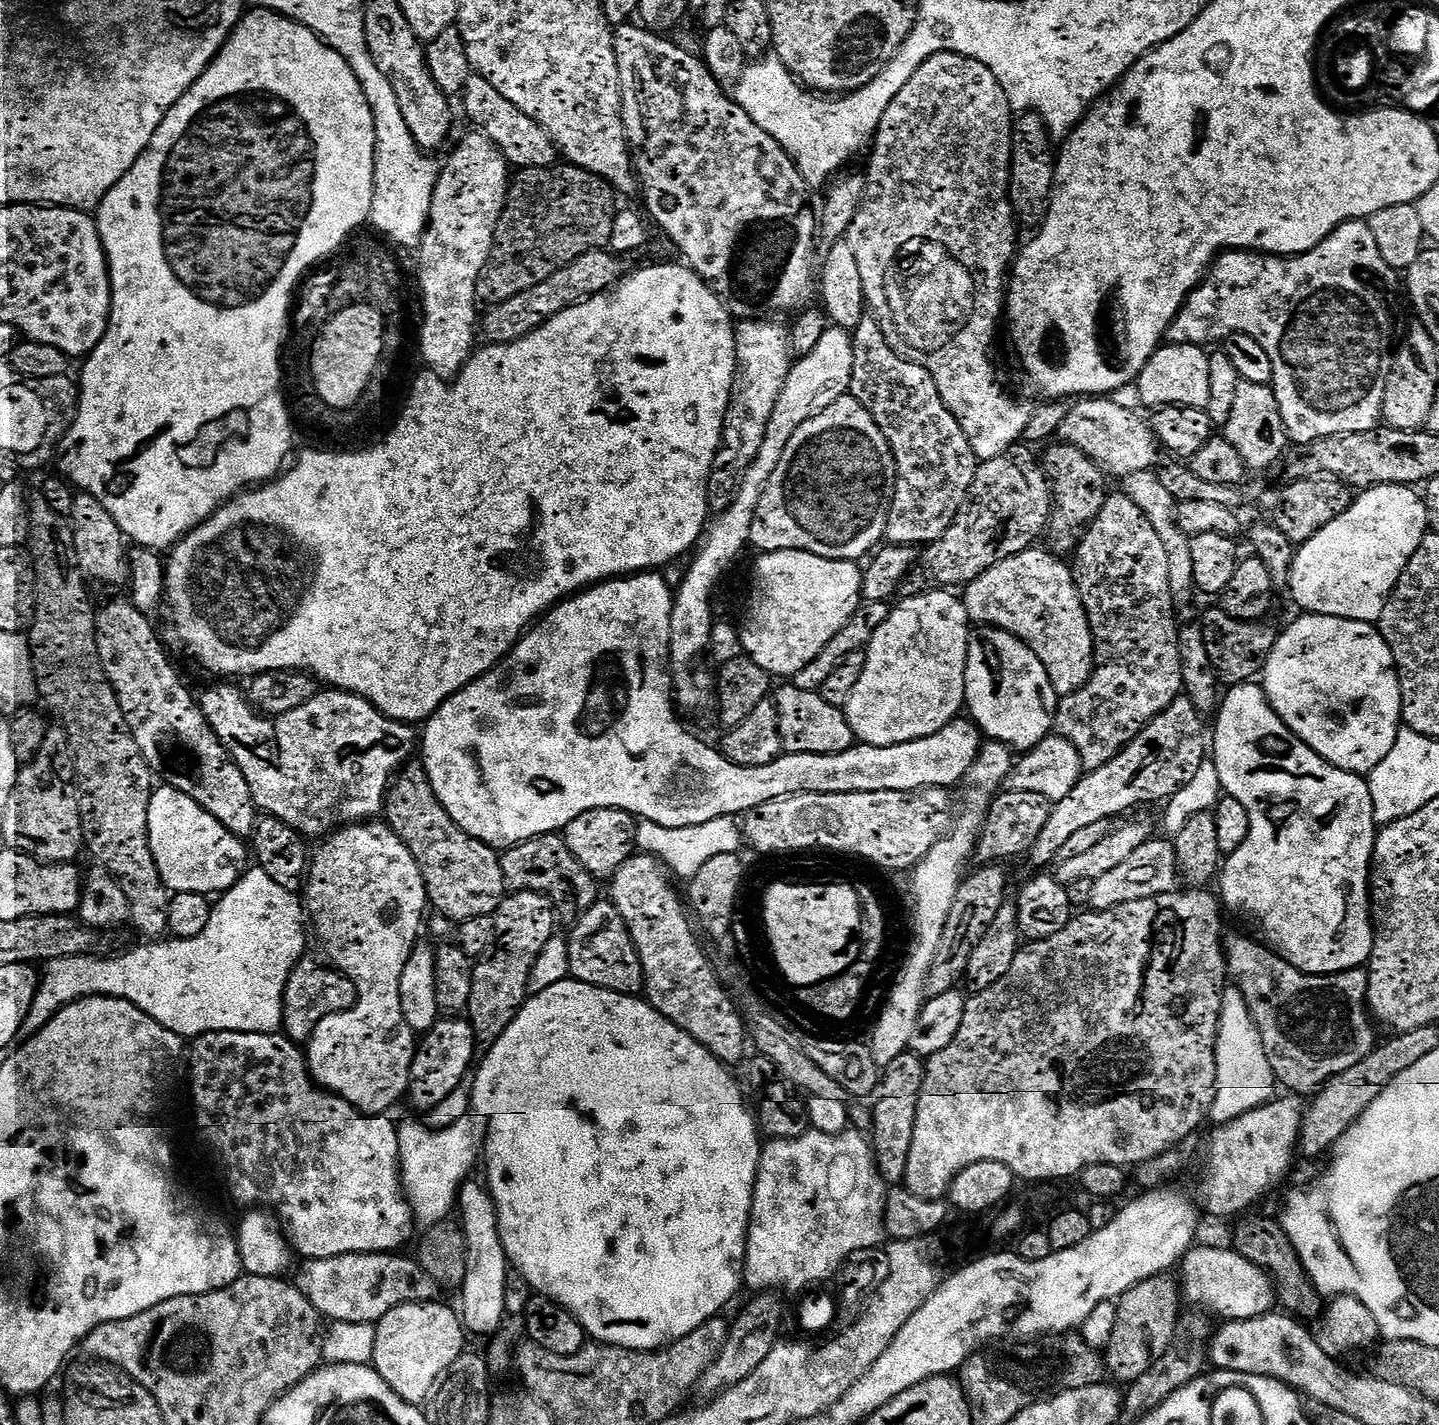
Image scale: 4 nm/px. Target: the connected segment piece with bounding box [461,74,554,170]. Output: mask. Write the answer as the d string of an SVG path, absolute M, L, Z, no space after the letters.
M472 74L462 93L464 112L485 132L487 143L518 170L546 168L553 163L554 145L549 135L526 114L518 111L510 102L495 92L485 79Z

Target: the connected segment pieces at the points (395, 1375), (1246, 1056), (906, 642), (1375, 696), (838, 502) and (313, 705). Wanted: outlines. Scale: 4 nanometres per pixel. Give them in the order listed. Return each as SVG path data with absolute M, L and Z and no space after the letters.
M444 1302L403 1304L375 1324L376 1337L371 1367L407 1404L427 1405L441 1380L448 1375L454 1358L466 1351L466 1329L461 1317Z
M1238 990L1225 991L1224 1001L1220 1007L1218 1044L1222 1049L1222 1067L1218 1072L1216 1097L1212 1103L1210 1120L1217 1126L1223 1126L1231 1124L1239 1116L1245 1116L1247 1112L1267 1105L1273 1099L1274 1069L1268 1061L1267 1053L1264 1052L1264 1043L1256 1023L1252 1020L1248 1004Z
M924 590L904 598L872 635L865 666L850 694L846 715L860 744L890 748L930 738L957 719L965 707L966 654L970 621L959 595Z
M1296 620L1273 642L1268 661L1262 664L1264 695L1268 698L1269 706L1280 713L1280 721L1327 764L1347 772L1367 774L1382 763L1386 754L1390 754L1401 731L1400 686L1375 639L1372 641L1370 637L1363 636L1356 629L1359 627L1348 622L1321 624L1324 625L1320 632L1304 633L1303 622Z
M852 395L838 398L836 402L826 406L824 412L820 412L814 418L802 422L802 426L798 430L794 430L790 442L786 442L786 450L782 454L782 462L778 462L778 467L774 470L774 474L770 474L770 478L762 490L762 498L758 502L758 510L756 511L754 526L752 527L751 547L753 549L755 547L760 548L758 550L761 553L798 550L799 552L809 552L818 558L863 561L863 556L866 555L865 557L867 557L881 543L879 540L883 541L886 536L886 484L884 488L884 472L880 469L880 456L876 453L876 448L872 445L871 438L868 437L868 431L873 431L873 428L874 424L870 416L863 405L856 401Z
M336 690L330 694L316 696L305 708L275 719L261 718L257 709L248 703L244 716L240 716L240 724L236 724L236 720L218 720L220 739L228 745L232 757L253 784L263 807L265 804L280 819L281 825L304 838L327 837L345 826L379 817L376 815L384 808L388 779L411 758L416 744L418 748L418 732L413 725L392 720L353 692Z

